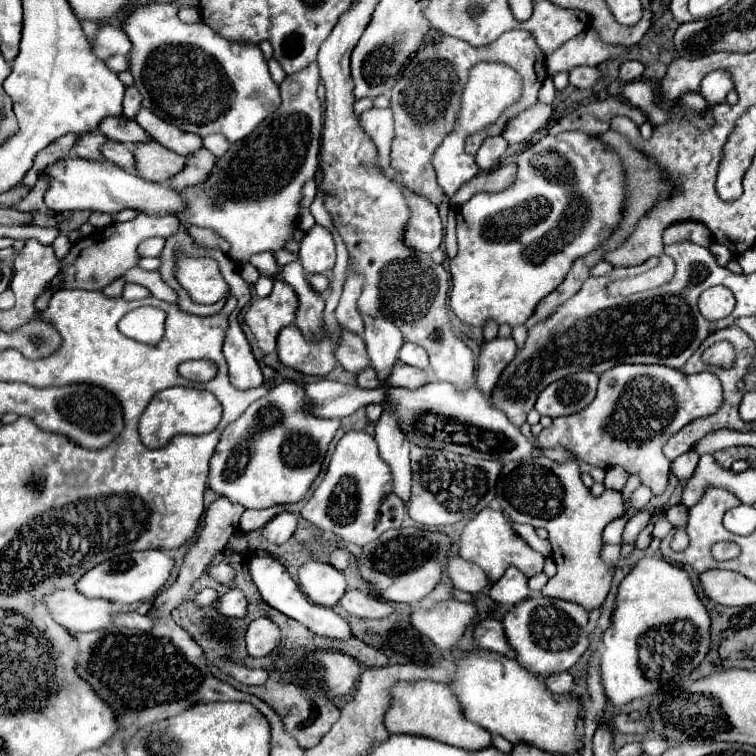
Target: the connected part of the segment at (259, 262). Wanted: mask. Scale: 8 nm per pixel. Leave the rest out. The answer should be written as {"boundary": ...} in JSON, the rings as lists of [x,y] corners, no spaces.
{"boundary":[[[256,253],[256,255],[250,257],[250,263],[252,263],[258,271],[262,271],[262,273],[266,273],[266,275],[276,275],[276,273],[280,273],[280,267],[278,267],[278,263],[276,263],[276,259],[274,259],[272,253]]]}

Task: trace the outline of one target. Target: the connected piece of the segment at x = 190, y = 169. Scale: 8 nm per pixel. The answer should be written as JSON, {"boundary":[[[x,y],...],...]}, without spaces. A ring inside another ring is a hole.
{"boundary":[[[200,149],[198,153],[188,157],[184,171],[178,173],[176,177],[172,177],[170,185],[176,191],[184,191],[192,185],[200,185],[200,181],[206,181],[208,173],[212,173],[214,165],[216,165],[216,157],[208,149]]]}

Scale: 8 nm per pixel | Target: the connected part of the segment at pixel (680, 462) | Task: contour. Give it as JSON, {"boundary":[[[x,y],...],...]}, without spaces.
{"boundary":[[[694,449],[692,451],[688,451],[679,457],[677,457],[672,463],[672,475],[676,475],[680,481],[686,481],[686,479],[690,479],[690,475],[692,475],[692,471],[695,471],[700,456]]]}

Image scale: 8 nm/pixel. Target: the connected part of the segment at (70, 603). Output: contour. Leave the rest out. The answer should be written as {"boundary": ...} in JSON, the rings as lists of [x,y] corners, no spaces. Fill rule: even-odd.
{"boundary":[[[62,589],[54,591],[52,595],[44,597],[52,617],[70,629],[72,633],[78,631],[100,631],[112,625],[114,615],[120,607],[108,599],[88,599],[76,589]]]}

